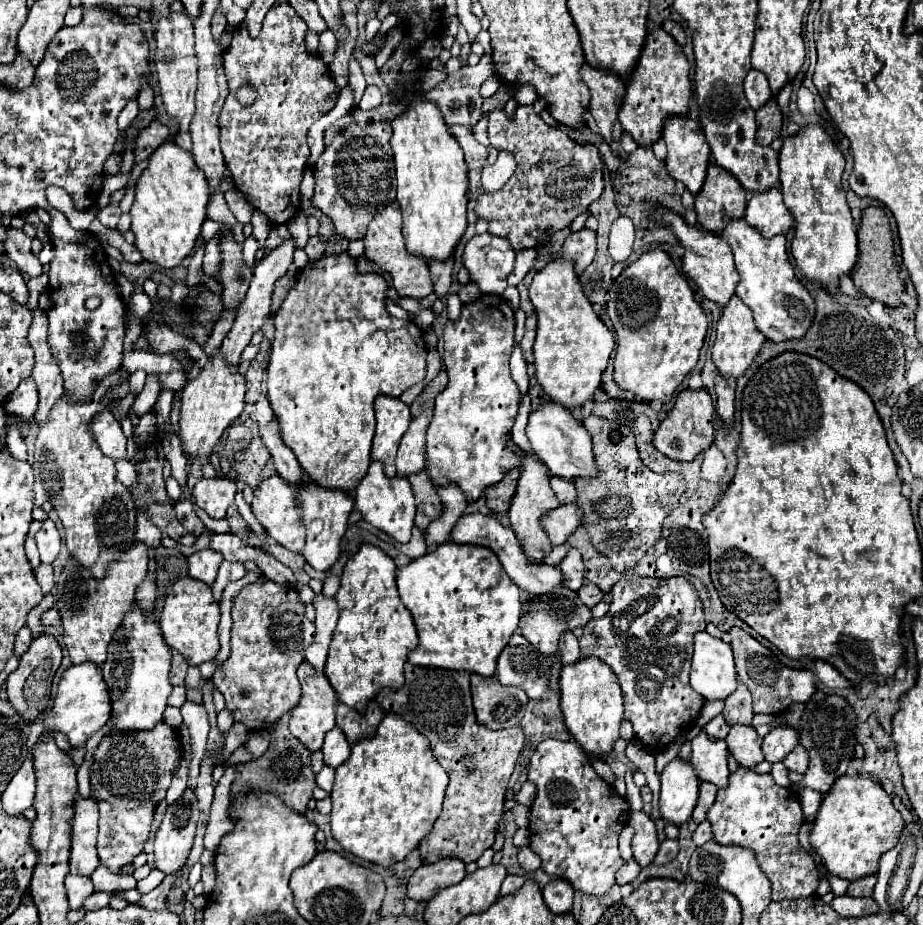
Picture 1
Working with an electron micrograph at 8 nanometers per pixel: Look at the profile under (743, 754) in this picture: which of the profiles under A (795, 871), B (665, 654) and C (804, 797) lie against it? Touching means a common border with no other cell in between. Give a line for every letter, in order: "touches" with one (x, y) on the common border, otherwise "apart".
A: touches (745, 766)
B: apart
C: apart

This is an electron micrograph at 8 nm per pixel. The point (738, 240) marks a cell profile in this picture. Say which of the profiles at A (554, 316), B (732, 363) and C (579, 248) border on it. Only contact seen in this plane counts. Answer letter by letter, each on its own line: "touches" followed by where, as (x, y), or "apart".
A: apart
B: touches (752, 314)
C: apart

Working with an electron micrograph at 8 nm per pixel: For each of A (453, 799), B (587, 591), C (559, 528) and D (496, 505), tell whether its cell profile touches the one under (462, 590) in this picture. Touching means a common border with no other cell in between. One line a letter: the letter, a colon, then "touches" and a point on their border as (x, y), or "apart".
A: touches (438, 667)
B: apart
C: apart
D: apart

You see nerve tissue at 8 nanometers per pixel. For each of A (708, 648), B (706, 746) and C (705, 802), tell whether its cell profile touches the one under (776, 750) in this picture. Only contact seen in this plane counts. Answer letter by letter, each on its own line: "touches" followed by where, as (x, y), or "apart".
A: apart
B: apart
C: apart

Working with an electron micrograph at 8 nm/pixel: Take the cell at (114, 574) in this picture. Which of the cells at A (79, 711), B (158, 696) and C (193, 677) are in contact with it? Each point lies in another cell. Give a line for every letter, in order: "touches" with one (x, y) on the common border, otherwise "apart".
A: touches (86, 661)
B: touches (115, 632)
C: apart

